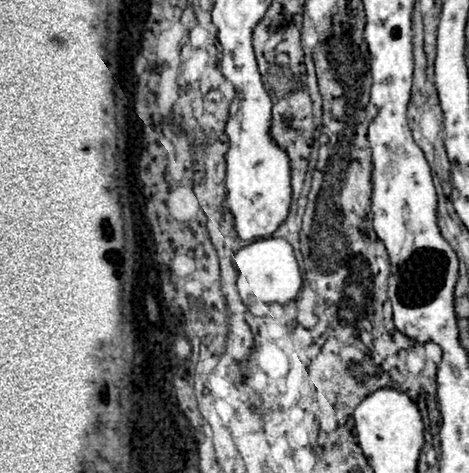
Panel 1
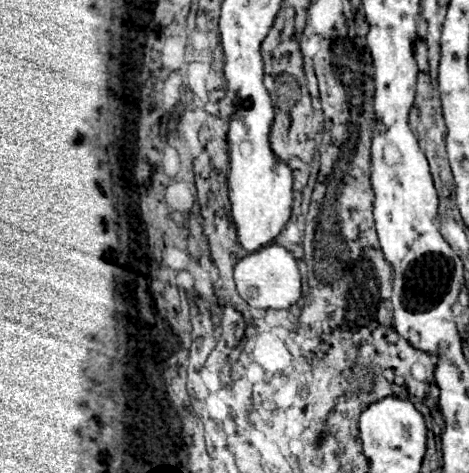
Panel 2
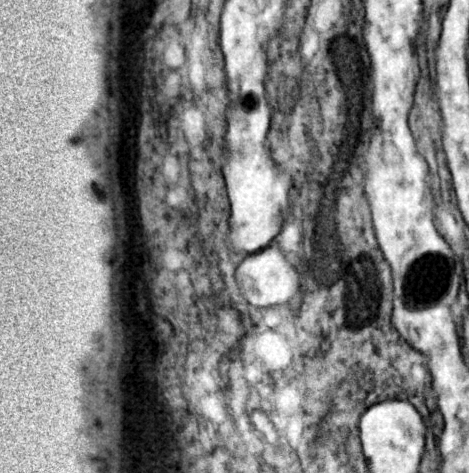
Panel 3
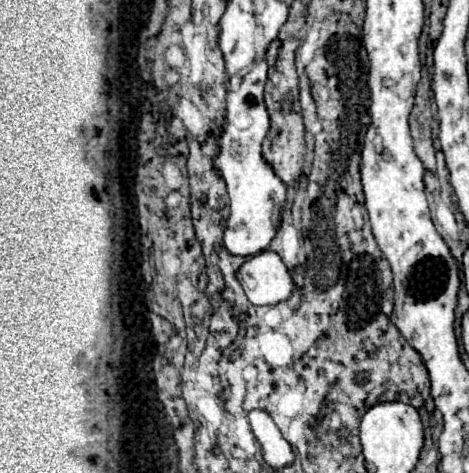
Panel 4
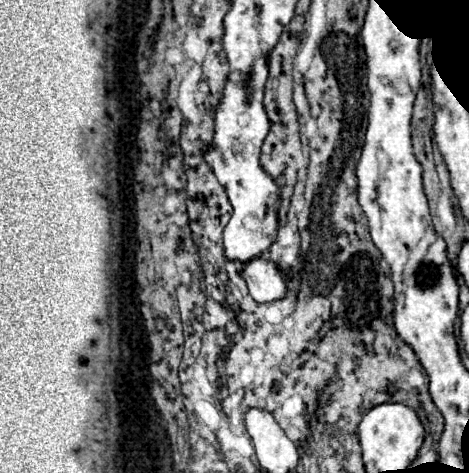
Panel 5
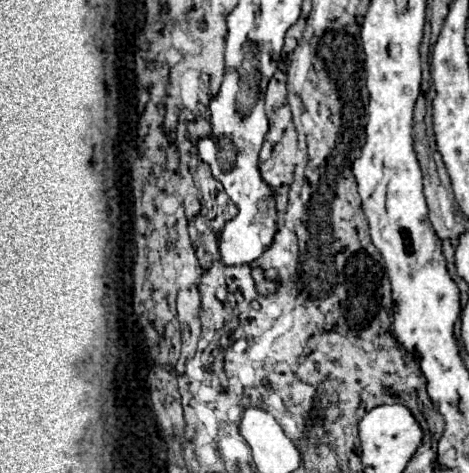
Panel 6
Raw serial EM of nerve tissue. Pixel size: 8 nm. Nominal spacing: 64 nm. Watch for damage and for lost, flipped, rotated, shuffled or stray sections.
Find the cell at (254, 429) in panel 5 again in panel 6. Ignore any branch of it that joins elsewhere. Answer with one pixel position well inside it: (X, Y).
(276, 455)

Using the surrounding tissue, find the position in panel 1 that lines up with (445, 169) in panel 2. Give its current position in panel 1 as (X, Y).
(441, 162)

